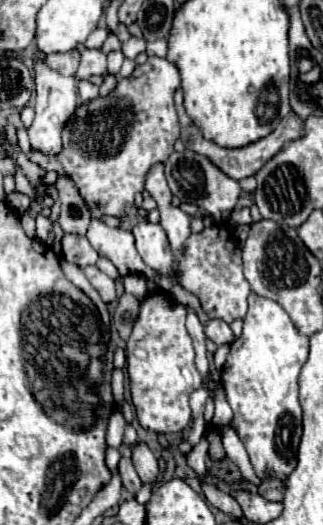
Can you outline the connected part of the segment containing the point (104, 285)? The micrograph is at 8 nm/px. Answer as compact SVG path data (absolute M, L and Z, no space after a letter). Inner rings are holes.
M88 266L88 268L84 268L84 272L86 272L90 284L98 290L100 298L102 298L106 304L110 304L110 302L116 300L114 280L110 280L110 278L108 278L104 272L100 272L96 266Z

